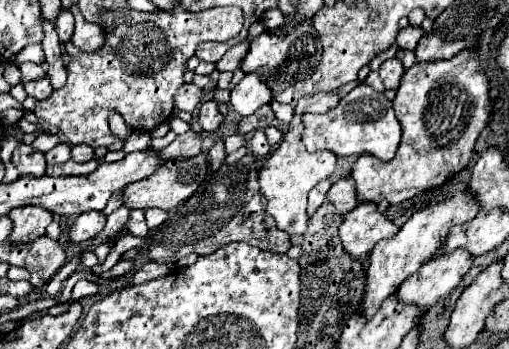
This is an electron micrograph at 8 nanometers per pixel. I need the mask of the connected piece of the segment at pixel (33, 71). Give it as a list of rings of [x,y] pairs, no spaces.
[[[22,63],[22,65],[20,65],[20,71],[22,71],[24,83],[26,83],[26,81],[40,79],[40,75],[46,75],[46,67],[44,67],[44,65],[34,65],[34,63]]]

